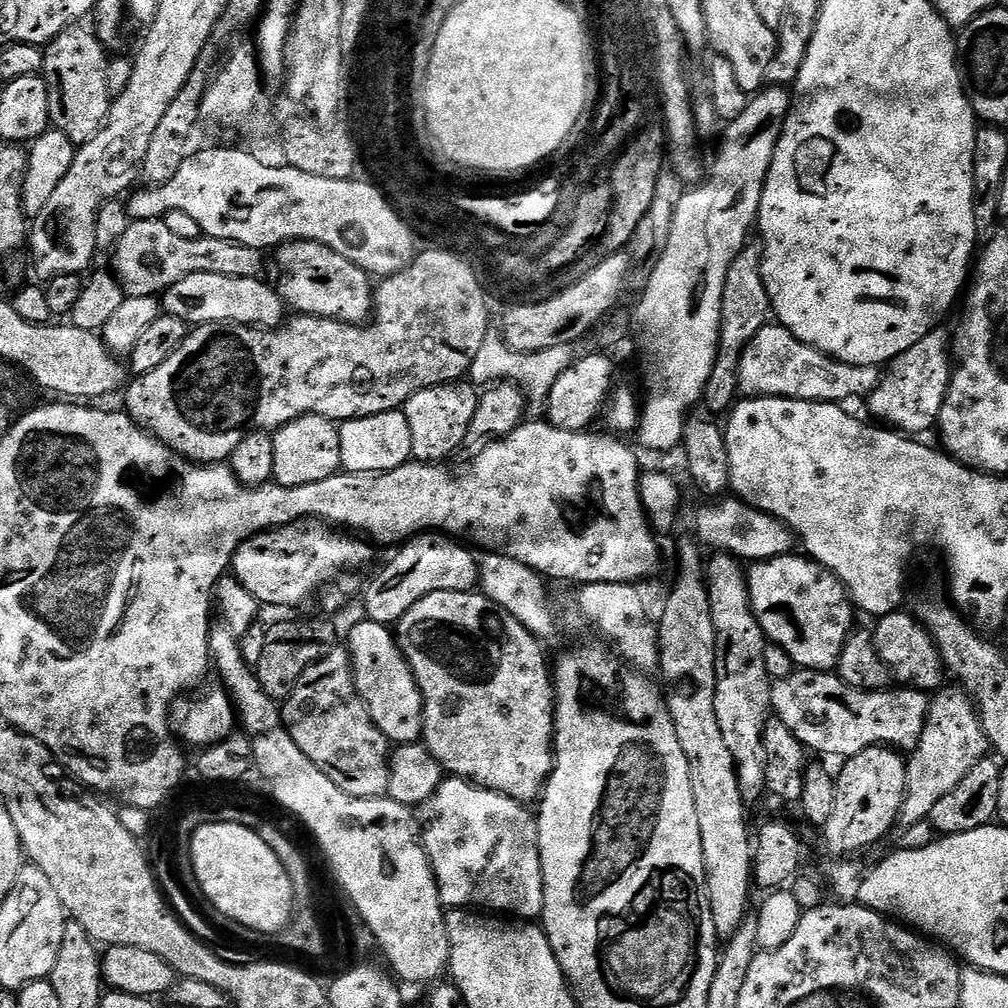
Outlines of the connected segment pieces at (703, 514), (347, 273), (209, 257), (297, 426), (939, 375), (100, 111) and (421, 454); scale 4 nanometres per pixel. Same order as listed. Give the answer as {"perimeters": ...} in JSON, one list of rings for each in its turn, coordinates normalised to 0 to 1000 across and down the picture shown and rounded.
{"perimeters":[[[[714,494],[709,498],[699,499],[702,501],[690,508],[689,535],[699,545],[707,544],[707,549],[728,552],[735,558],[767,556],[773,552],[781,552],[787,547],[788,533],[779,520],[759,508],[746,504],[733,494],[722,495]]],[[[290,238],[273,247],[278,269],[276,289],[291,311],[334,317],[340,321],[364,322],[371,313],[371,278],[347,256],[327,244],[307,238]]],[[[162,217],[158,218],[131,218],[127,223],[125,232],[115,242],[110,251],[110,269],[117,281],[123,286],[124,294],[145,296],[146,294],[158,295],[166,286],[173,284],[173,280],[181,280],[181,276],[188,276],[188,272],[222,272],[224,276],[255,276],[262,266],[263,251],[257,246],[240,244],[236,240],[228,240],[220,236],[203,234],[196,236],[180,236],[178,232],[170,230],[163,223]]],[[[301,413],[274,426],[270,433],[272,466],[270,476],[281,484],[308,482],[338,467],[337,426],[321,413]]],[[[930,327],[915,335],[901,349],[896,349],[893,356],[884,362],[885,370],[878,372],[873,378],[873,382],[860,394],[859,402],[865,408],[864,416],[888,427],[902,435],[916,434],[916,429],[921,429],[930,424],[933,416],[933,408],[938,399],[940,384],[944,381],[944,371],[946,368],[946,341],[936,327]]],[[[72,26],[62,30],[44,48],[43,77],[50,93],[51,126],[65,133],[76,145],[89,141],[105,121],[113,98],[107,84],[108,53],[94,31],[87,26]]],[[[467,380],[436,381],[415,387],[400,403],[407,423],[409,456],[418,460],[437,460],[443,452],[461,443],[463,428],[470,415],[474,389]]]]}

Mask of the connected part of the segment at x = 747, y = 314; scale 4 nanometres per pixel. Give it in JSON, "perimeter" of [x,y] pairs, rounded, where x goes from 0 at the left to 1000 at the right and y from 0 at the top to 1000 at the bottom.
{"perimeter":[[[741,241],[730,255],[723,267],[717,292],[715,306],[714,339],[712,354],[700,379],[696,401],[703,405],[701,408],[721,410],[731,400],[734,389],[734,359],[735,351],[743,339],[751,333],[766,313],[766,302],[755,275],[755,260],[758,257],[758,247],[755,241]]]}

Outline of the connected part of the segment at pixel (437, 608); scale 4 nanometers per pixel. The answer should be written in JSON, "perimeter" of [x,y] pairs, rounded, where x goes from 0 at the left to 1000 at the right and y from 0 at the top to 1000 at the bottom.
{"perimeter":[[[475,586],[466,587],[432,587],[407,603],[404,609],[391,620],[393,639],[399,645],[411,673],[415,677],[415,685],[421,693],[421,728],[420,741],[437,757],[438,763],[449,771],[464,774],[475,782],[485,782],[488,786],[496,786],[517,796],[528,796],[540,785],[544,771],[548,769],[548,756],[550,753],[550,731],[552,729],[552,688],[550,675],[546,670],[546,655],[540,652],[541,640],[528,630],[514,613],[510,613],[502,605],[498,605],[488,595],[483,595]]]}

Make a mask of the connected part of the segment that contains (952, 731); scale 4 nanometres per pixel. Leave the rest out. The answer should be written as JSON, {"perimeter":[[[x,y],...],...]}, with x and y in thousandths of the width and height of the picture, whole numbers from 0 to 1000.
{"perimeter":[[[934,686],[928,691],[930,694],[924,695],[917,731],[901,754],[899,788],[892,812],[897,821],[921,813],[927,800],[931,800],[931,792],[942,788],[942,784],[946,784],[946,780],[950,780],[950,776],[966,764],[968,755],[973,753],[975,747],[972,745],[978,742],[976,722],[972,719],[972,707],[967,697],[955,686],[940,686]]]}

